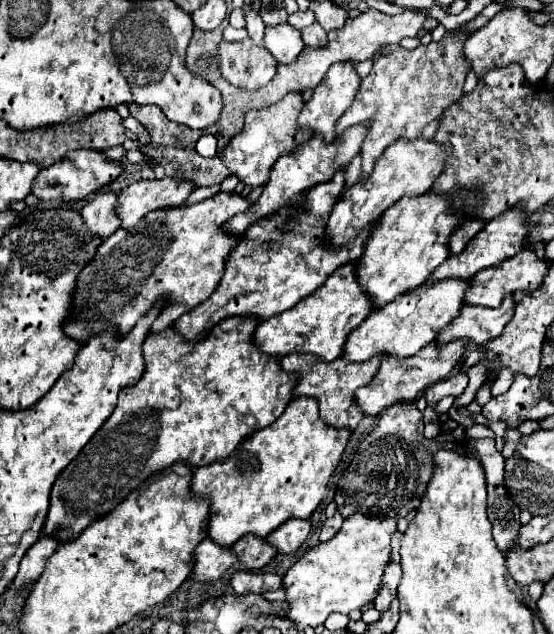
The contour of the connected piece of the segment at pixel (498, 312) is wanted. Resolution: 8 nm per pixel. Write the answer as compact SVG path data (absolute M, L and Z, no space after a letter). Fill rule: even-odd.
M508 296L500 308L484 308L484 306L464 306L460 316L456 316L450 326L446 326L438 338L436 346L444 346L450 340L466 340L472 344L486 344L490 338L498 338L502 334L506 322L512 318L514 298Z

